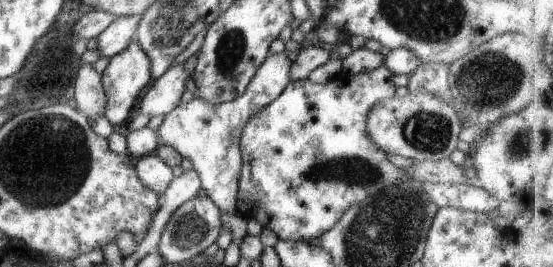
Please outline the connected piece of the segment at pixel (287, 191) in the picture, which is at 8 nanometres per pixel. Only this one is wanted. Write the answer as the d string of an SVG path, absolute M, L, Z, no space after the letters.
M380 65L374 70L358 74L341 71L325 84L311 83L306 79L290 80L277 98L257 110L241 128L237 140L241 169L237 182L236 213L246 220L254 218L262 229L269 230L271 234L273 232L277 239L312 242L317 241L325 230L329 230L349 206L377 193L385 186L405 184L413 190L418 188L437 207L451 206L485 214L502 208L502 203L476 183L444 185L413 178L409 172L405 172L405 168L391 164L385 158L386 153L377 148L377 144L373 144L367 134L367 114L375 102L395 95L392 76L385 66Z

